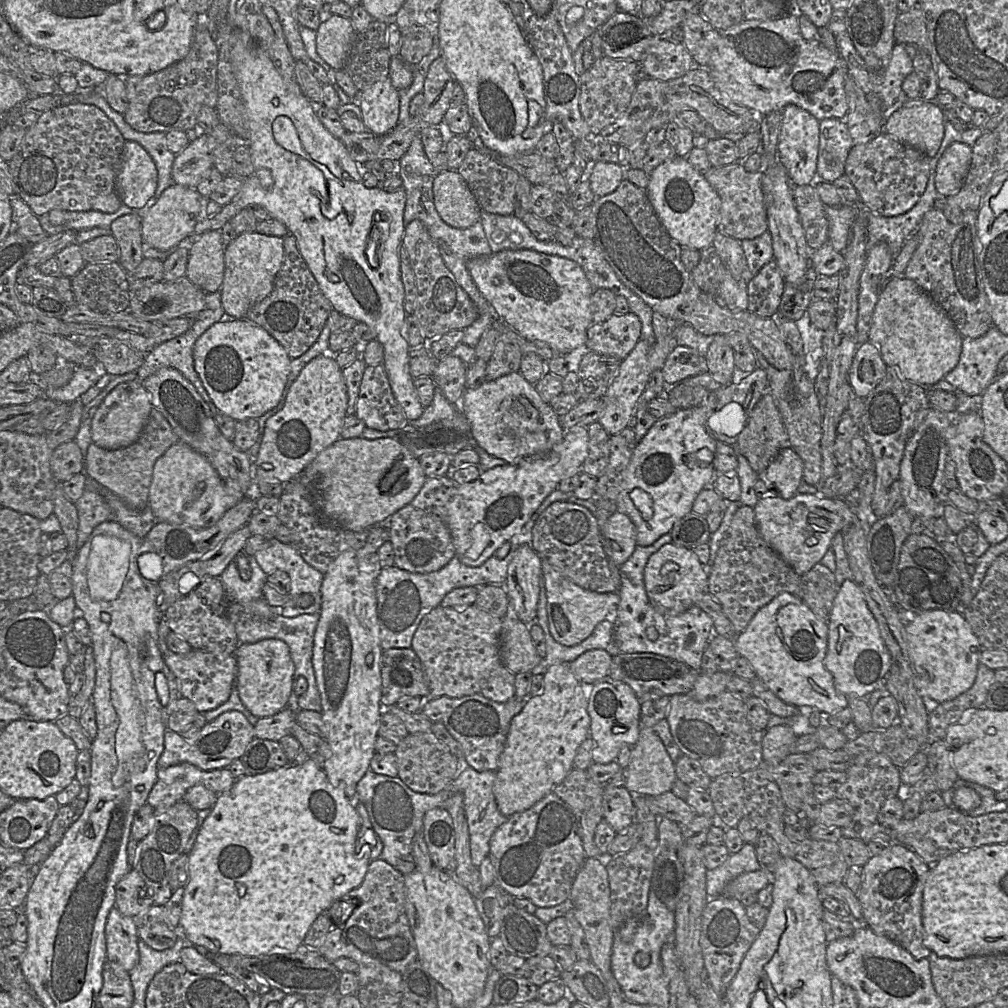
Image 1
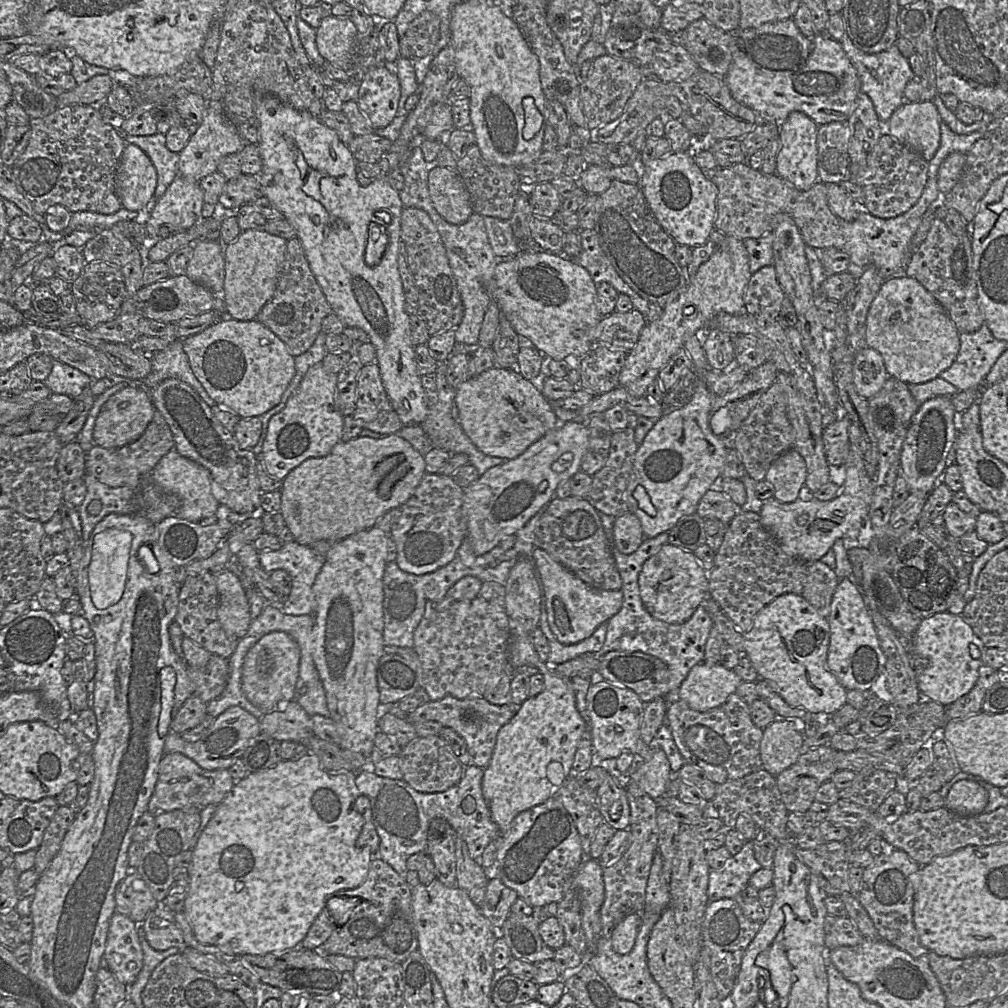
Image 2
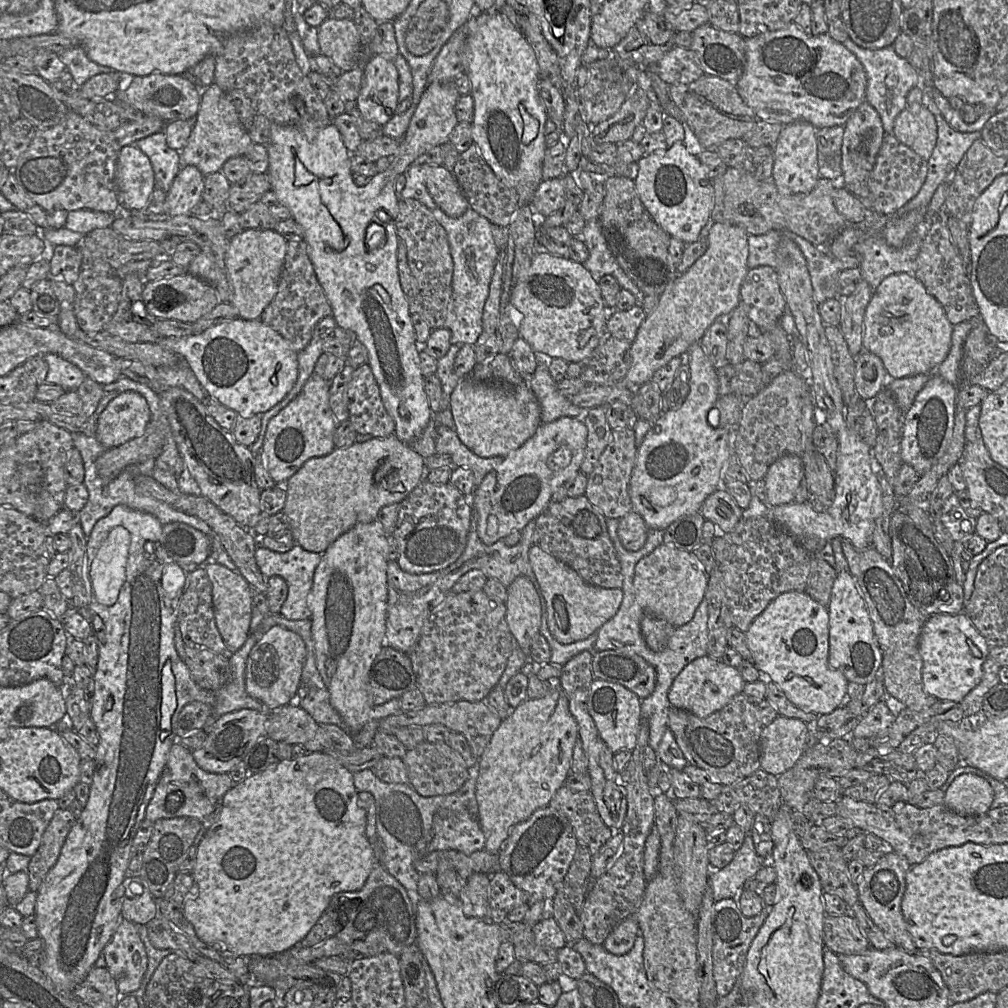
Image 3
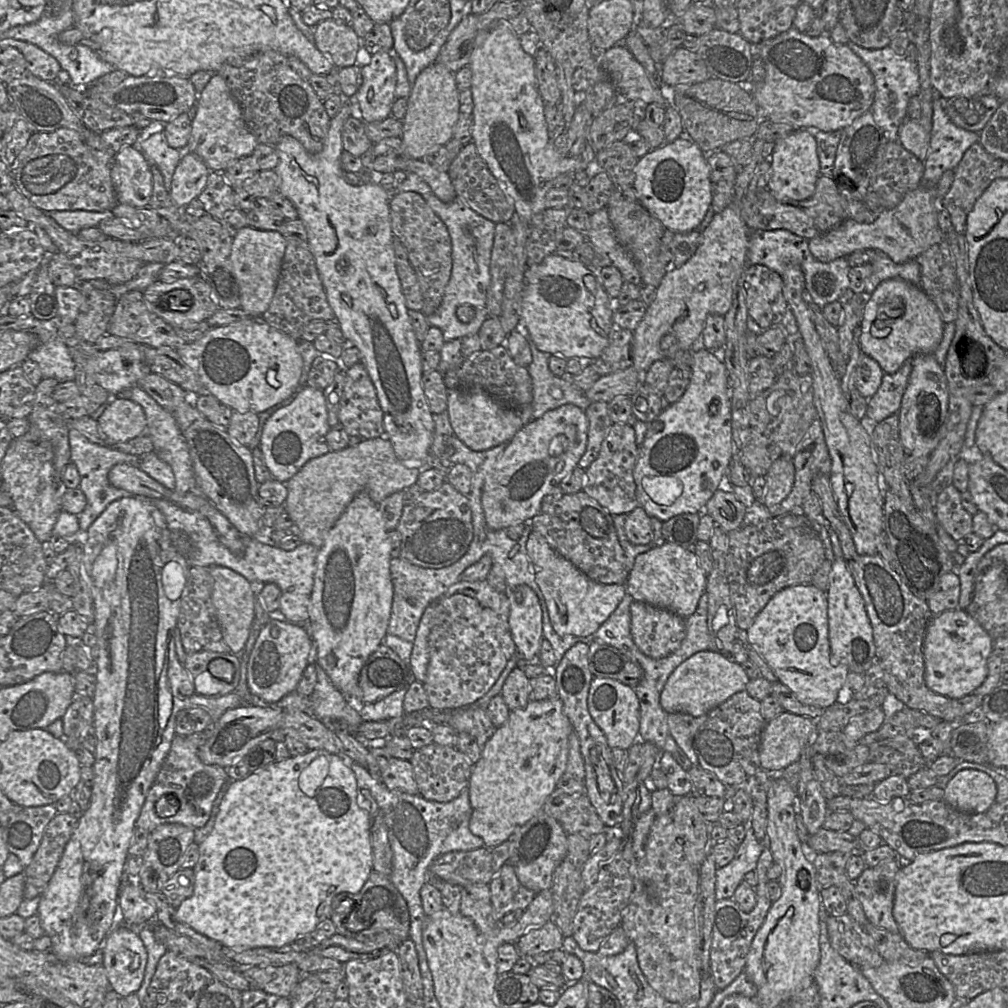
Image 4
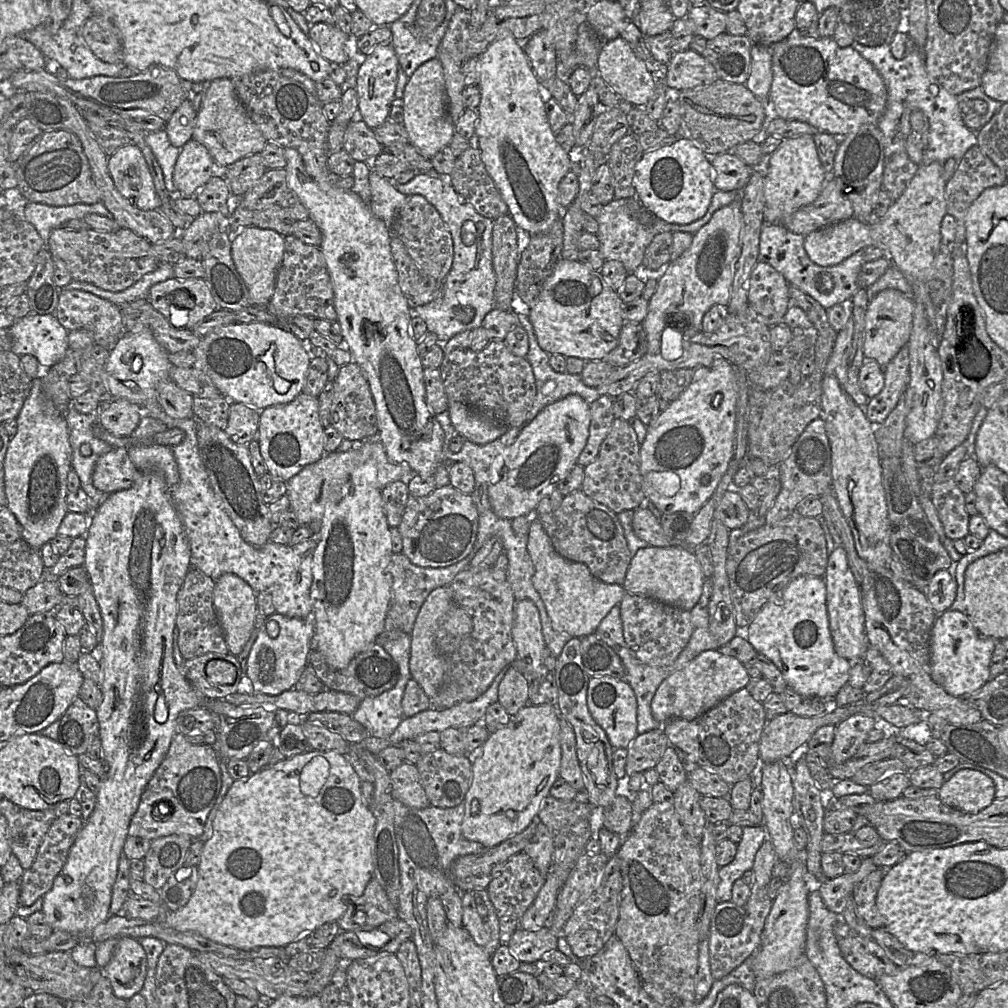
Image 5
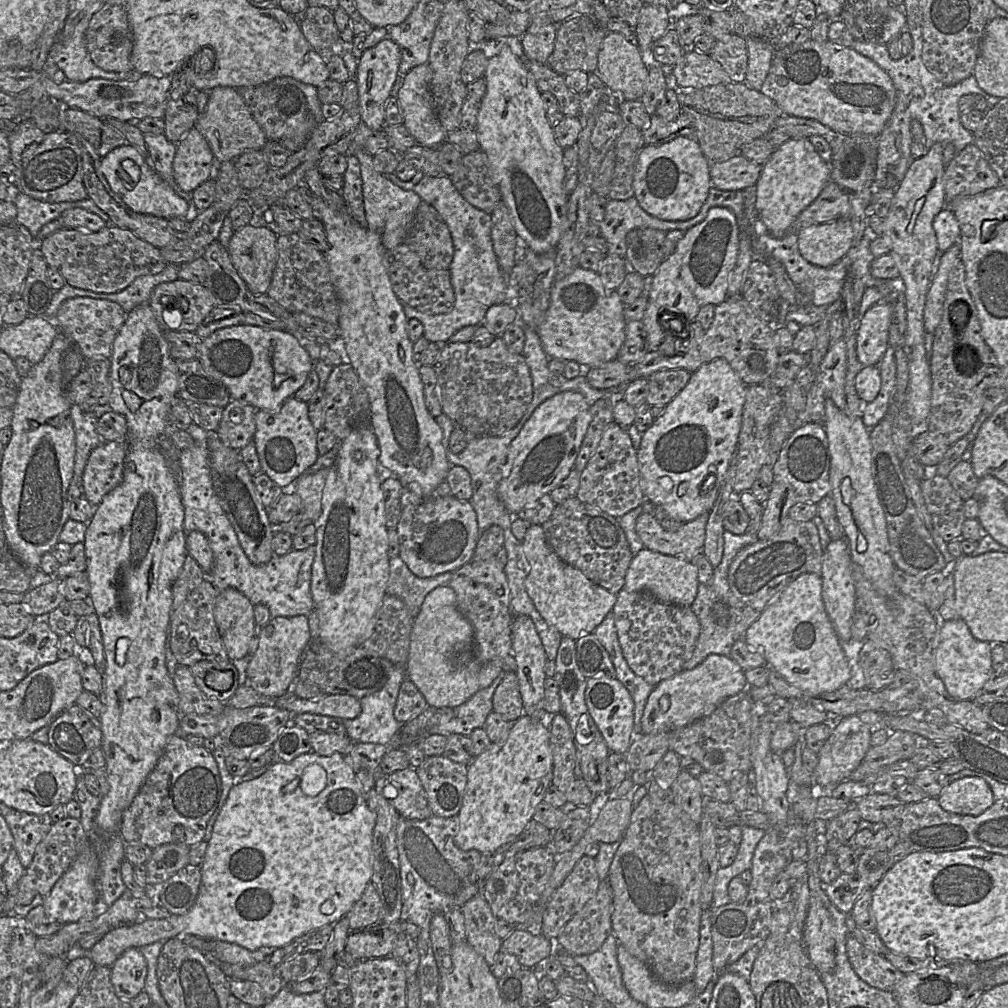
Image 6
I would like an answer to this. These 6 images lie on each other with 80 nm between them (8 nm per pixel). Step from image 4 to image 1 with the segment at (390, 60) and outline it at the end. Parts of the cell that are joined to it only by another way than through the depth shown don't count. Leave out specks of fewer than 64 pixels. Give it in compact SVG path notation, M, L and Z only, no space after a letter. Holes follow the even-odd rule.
M390 78L378 81L358 95L364 124L376 136L390 133L399 123L400 93Z

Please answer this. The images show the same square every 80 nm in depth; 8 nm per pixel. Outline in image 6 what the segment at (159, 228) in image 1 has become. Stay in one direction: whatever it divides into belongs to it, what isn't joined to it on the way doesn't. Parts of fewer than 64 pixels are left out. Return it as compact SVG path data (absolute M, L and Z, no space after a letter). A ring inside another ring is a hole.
M193 127L177 143L173 160L173 173L177 185L183 191L192 193L213 177L216 167L217 162L207 140L196 127Z

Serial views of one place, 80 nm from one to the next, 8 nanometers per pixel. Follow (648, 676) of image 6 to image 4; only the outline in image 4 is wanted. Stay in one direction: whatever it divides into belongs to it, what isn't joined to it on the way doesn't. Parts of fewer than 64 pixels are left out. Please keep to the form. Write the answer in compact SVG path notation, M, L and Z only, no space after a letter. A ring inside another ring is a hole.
M633 601L630 614L633 641L650 658L671 655L686 636L685 619L668 610Z

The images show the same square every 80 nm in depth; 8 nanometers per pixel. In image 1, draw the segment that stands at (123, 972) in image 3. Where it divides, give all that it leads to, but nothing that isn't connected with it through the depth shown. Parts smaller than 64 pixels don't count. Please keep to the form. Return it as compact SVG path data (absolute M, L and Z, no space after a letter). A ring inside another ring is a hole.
M114 906L107 917L107 963L114 963L130 972L139 962L139 937L134 918L122 914Z

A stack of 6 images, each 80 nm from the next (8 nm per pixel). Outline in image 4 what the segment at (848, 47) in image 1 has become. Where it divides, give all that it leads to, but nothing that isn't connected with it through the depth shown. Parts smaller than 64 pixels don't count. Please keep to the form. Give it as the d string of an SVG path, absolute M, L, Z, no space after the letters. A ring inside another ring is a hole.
M849 41L847 46L867 65L875 85L873 103L870 111L875 123L882 129L885 139L898 141L898 130L907 118L907 107L909 99L918 96L920 82L917 63L898 56L889 47L881 49L865 49Z

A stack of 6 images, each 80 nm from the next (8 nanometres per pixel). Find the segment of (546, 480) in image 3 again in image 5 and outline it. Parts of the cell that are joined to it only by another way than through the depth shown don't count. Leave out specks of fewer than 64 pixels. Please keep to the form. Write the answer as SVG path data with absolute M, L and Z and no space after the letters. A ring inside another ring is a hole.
M570 394L547 405L532 421L525 424L514 443L491 464L488 496L493 512L498 517L509 520L519 516L532 516L540 500L558 489L559 482L577 464L588 439L590 421L589 405L579 395Z

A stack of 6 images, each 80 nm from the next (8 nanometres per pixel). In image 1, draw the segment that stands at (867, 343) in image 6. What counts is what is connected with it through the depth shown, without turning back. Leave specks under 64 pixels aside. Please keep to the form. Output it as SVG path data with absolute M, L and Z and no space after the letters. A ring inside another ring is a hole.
M891 276L886 281L873 311L869 341L878 347L885 364L894 367L901 377L922 386L933 386L957 365L962 338L947 312L913 280Z

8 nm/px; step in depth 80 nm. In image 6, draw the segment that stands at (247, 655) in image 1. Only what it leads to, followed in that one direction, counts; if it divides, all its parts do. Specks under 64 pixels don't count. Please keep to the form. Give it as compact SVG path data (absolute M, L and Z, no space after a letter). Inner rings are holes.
M297 615L271 618L268 624L263 626L258 640L257 650L247 668L245 684L251 686L266 699L276 699L287 692L292 692L291 688L297 680L302 655L313 640L308 617Z

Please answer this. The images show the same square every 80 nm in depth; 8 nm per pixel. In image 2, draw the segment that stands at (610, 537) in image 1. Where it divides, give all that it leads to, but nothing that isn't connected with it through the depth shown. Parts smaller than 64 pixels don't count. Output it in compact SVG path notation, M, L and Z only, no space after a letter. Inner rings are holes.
M630 511L615 518L613 536L617 549L623 554L635 552L645 539L640 520Z

